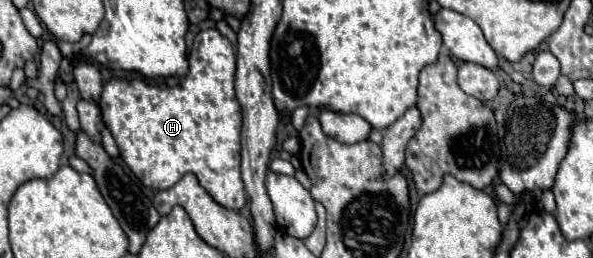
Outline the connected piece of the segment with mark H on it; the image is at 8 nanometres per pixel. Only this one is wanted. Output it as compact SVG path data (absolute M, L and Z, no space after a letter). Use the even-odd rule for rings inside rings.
M200 30L194 36L194 44L189 54L190 70L186 78L176 88L152 86L142 80L110 80L104 84L100 110L106 128L112 132L120 156L132 174L150 190L168 190L184 174L196 174L200 186L224 208L242 210L246 206L246 190L241 178L241 107L234 94L234 72L236 72L236 52L232 44L216 30Z

